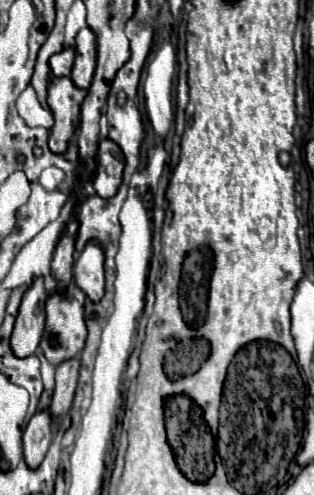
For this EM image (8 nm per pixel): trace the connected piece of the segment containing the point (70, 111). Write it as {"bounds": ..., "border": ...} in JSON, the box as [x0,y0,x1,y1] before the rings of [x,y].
{"bounds":[48,78,86,154],"border":[[[58,78],[48,88],[48,106],[54,114],[54,128],[50,130],[50,150],[64,154],[68,142],[80,124],[80,106],[86,98],[86,90],[80,90],[70,78]]]}

